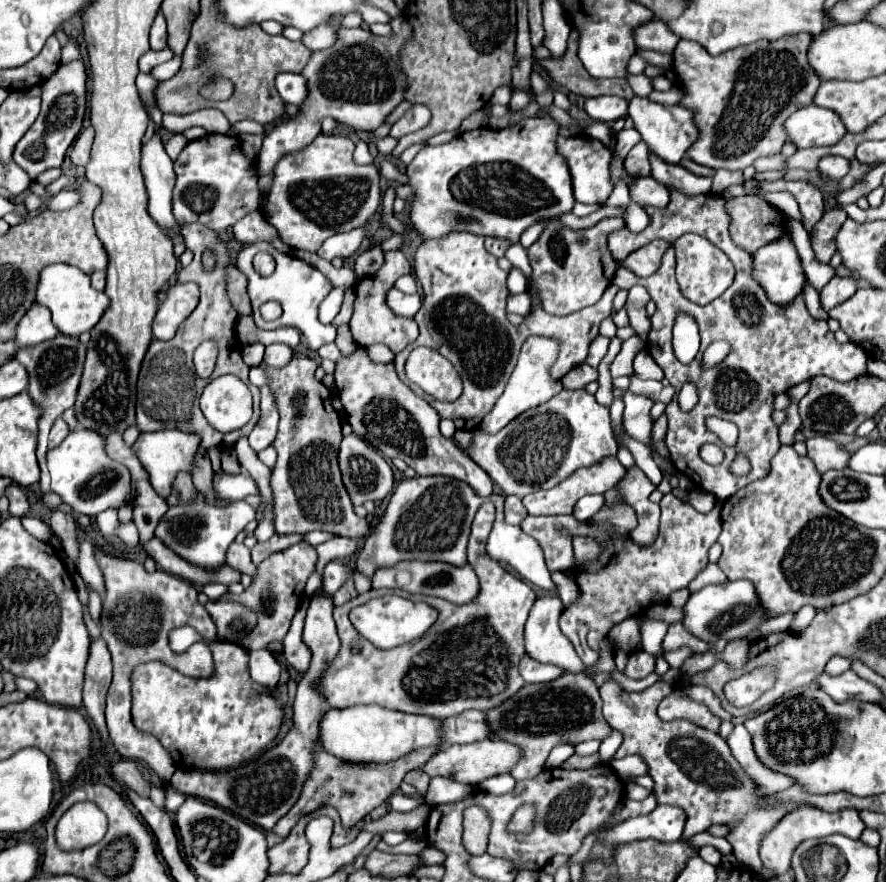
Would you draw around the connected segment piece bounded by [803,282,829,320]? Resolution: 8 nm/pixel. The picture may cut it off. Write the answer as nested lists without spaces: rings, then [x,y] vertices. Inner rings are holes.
[[[805,282],[805,286],[803,286],[803,298],[805,298],[805,306],[807,306],[807,310],[809,310],[811,316],[823,318],[823,320],[829,318],[827,312],[821,310],[821,306],[819,306],[819,292],[809,282]]]

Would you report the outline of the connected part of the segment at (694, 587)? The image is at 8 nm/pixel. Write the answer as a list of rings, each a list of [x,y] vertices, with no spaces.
[[[709,564],[709,566],[689,584],[689,592],[697,592],[697,590],[709,586],[709,584],[721,584],[721,582],[725,582],[725,580],[727,580],[727,578],[725,578],[725,574],[721,572],[721,568],[719,568],[717,564]]]

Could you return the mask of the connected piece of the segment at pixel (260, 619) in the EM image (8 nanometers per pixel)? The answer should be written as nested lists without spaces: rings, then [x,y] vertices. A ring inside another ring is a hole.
[[[299,542],[295,546],[289,546],[281,552],[271,554],[261,564],[257,564],[257,574],[253,576],[253,582],[249,588],[245,588],[245,592],[241,592],[241,594],[227,592],[225,596],[219,598],[219,600],[227,600],[227,602],[241,602],[243,606],[249,606],[249,610],[253,610],[257,616],[257,626],[245,638],[241,638],[243,648],[261,650],[269,642],[281,642],[285,638],[291,618],[301,602],[305,580],[313,572],[315,562],[317,562],[315,548],[307,542]]]

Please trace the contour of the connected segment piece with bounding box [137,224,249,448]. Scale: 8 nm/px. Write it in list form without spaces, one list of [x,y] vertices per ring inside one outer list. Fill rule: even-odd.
[[[183,224],[181,234],[185,238],[185,246],[193,252],[193,262],[185,268],[181,268],[177,280],[179,282],[197,282],[201,288],[201,300],[199,306],[193,310],[193,314],[177,328],[175,338],[169,342],[153,338],[149,344],[149,350],[141,364],[141,376],[137,380],[137,428],[141,432],[157,432],[167,428],[179,428],[185,432],[197,432],[201,434],[201,446],[221,446],[225,442],[225,434],[219,430],[213,430],[199,408],[199,396],[203,388],[207,386],[207,380],[199,378],[195,374],[193,366],[193,350],[205,342],[215,340],[219,356],[217,366],[211,378],[217,378],[221,374],[235,374],[243,382],[247,382],[249,366],[241,360],[241,346],[237,342],[237,336],[233,332],[233,324],[237,320],[237,312],[231,308],[231,302],[225,296],[225,264],[231,264],[233,260],[227,254],[227,248],[223,240],[217,238],[217,234],[201,224]],[[211,252],[215,256],[215,268],[211,272],[203,270],[203,254]]]

